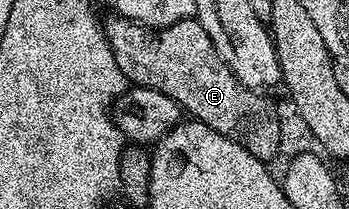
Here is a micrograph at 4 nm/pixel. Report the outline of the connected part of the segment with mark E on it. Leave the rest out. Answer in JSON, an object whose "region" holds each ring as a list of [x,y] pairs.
{"region":[[[111,17],[111,20],[106,20],[105,34],[117,65],[134,86],[148,87],[171,97],[192,120],[209,125],[209,129],[237,141],[237,145],[253,153],[253,157],[264,161],[272,161],[271,159],[278,157],[283,135],[279,132],[279,115],[275,112],[274,105],[263,96],[266,94],[241,85],[237,77],[233,77],[229,65],[221,61],[213,41],[209,41],[209,33],[205,33],[198,19],[182,19],[168,27],[156,29],[144,27],[131,19]]]}

